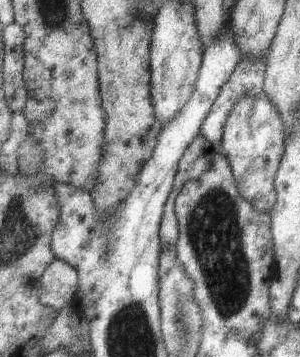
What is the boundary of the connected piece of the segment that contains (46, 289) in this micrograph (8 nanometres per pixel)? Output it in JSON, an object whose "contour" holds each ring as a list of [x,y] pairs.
{"contour":[[[55,259],[40,279],[39,299],[59,311],[75,301],[79,286],[79,272],[66,261]]]}

